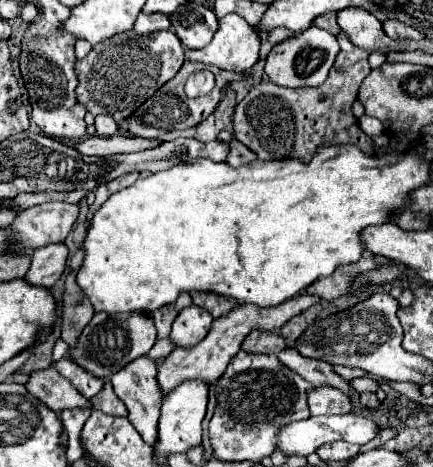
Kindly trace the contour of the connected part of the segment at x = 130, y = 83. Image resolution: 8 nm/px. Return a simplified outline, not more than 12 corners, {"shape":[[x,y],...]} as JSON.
{"shape":[[171,30],[121,32],[75,62],[77,100],[121,124],[179,72]]}

